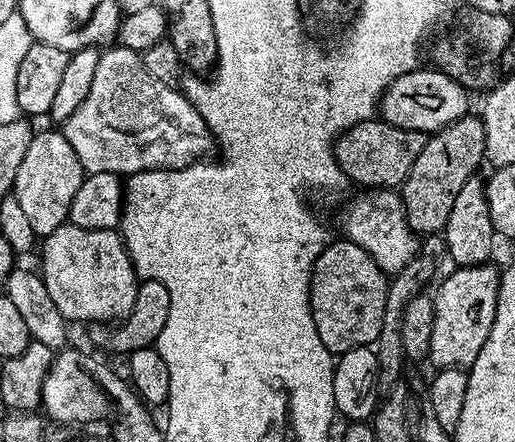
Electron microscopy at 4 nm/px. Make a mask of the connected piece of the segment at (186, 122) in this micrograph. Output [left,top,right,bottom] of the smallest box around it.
[60,46,212,178]

